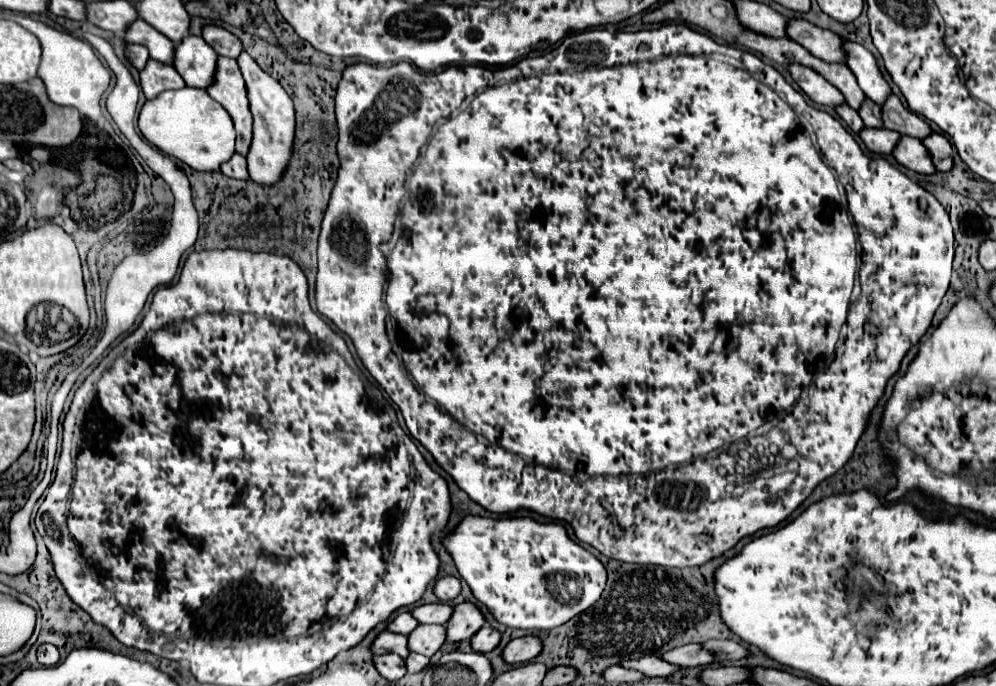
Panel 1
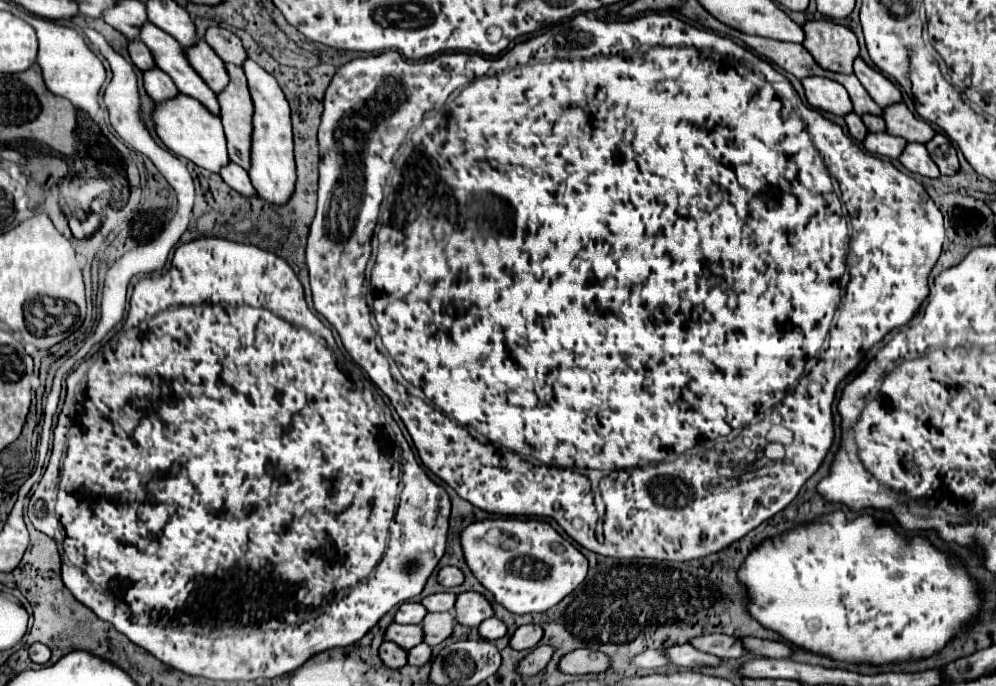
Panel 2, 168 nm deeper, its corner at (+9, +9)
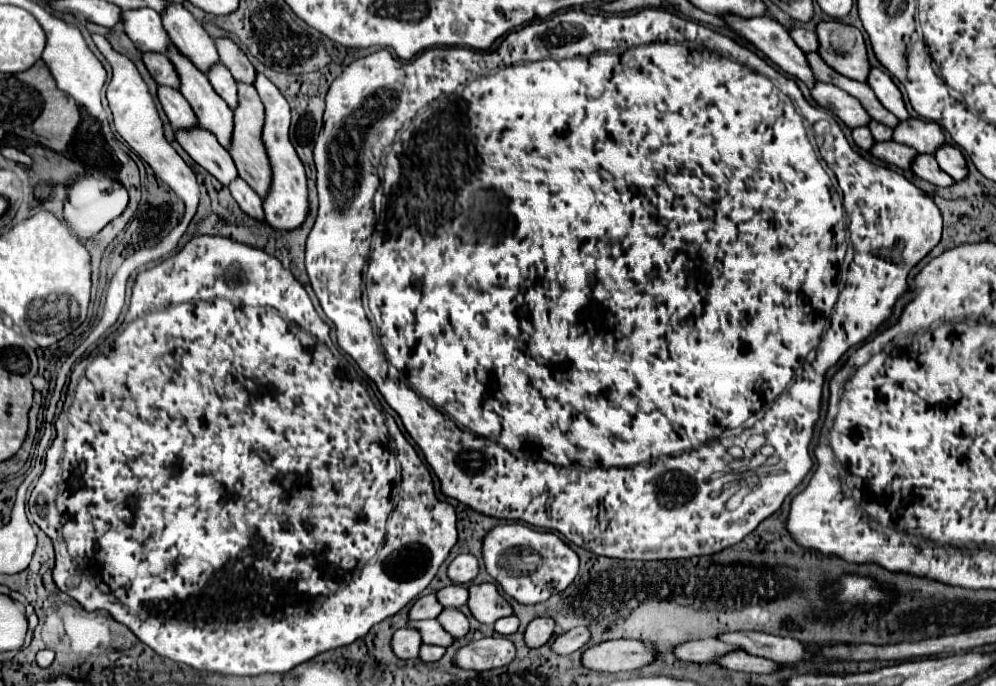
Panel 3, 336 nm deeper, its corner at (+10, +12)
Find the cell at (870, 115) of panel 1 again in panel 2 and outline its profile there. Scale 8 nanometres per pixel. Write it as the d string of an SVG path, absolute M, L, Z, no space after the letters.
M862 115L862 121L864 121L864 125L868 127L870 133L886 131L886 123L884 123L882 117L876 117L876 115Z

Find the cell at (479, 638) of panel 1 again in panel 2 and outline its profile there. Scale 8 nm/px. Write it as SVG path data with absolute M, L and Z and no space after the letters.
M490 617L490 619L486 619L486 621L478 627L478 631L480 631L480 635L482 635L484 639L496 641L496 639L504 637L508 629L506 629L506 625L504 625L498 617Z

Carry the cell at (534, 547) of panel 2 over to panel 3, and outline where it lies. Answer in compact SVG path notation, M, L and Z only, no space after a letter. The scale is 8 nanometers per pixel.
M499 524L491 528L481 542L481 556L487 572L505 594L519 604L539 604L551 594L565 590L577 576L579 556L557 534L535 530L527 524Z

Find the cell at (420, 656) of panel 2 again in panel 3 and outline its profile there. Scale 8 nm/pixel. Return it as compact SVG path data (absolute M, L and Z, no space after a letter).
M421 644L421 650L419 650L419 658L421 658L423 662L435 662L435 660L439 660L443 654L445 654L445 648L441 648L441 646Z

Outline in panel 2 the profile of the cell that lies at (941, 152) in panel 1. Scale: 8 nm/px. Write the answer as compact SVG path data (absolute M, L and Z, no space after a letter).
M936 135L932 141L928 141L926 149L934 159L934 163L940 167L942 175L956 175L960 171L956 149L944 135Z

